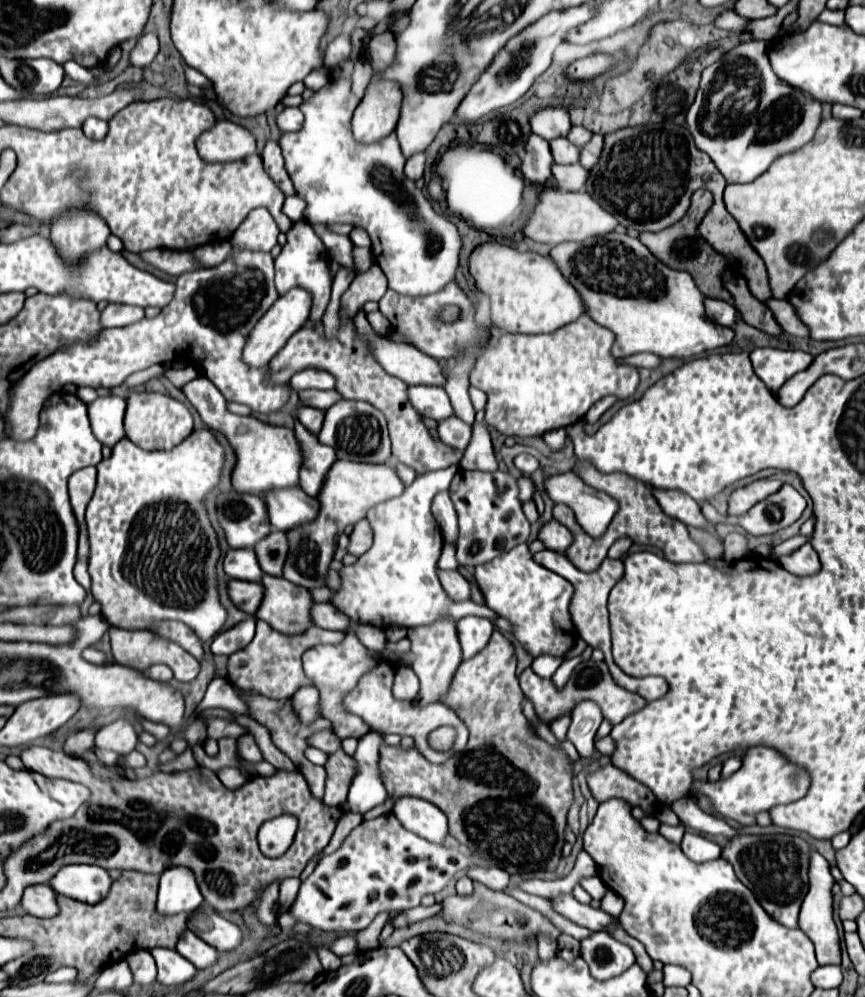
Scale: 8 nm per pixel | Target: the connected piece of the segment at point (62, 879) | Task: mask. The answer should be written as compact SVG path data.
M65 865L53 879L51 887L65 897L83 901L83 903L99 903L109 893L113 879L103 867L97 865Z

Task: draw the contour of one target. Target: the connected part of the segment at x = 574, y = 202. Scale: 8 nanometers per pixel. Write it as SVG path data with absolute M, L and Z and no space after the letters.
M545 189L539 195L539 203L531 213L527 225L523 227L523 233L533 241L559 245L565 241L581 241L611 233L617 225L617 219L609 215L589 193L565 193L559 189Z

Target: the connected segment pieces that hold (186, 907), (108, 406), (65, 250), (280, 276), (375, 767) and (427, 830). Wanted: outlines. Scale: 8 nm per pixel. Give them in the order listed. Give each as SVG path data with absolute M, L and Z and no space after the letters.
M169 867L169 871L161 875L157 897L157 911L161 915L193 913L201 903L203 895L187 867Z
M107 395L107 397L99 397L87 407L89 407L91 429L103 445L113 447L117 441L125 437L125 429L123 429L123 417L127 407L125 399L117 395Z
M71 205L51 225L49 237L65 259L79 261L87 251L103 247L109 233L105 219L91 207Z
M297 221L293 225L293 229L287 233L287 243L281 255L275 259L275 287L279 295L287 293L291 287L303 287L313 295L313 307L311 307L311 317L309 317L311 321L321 321L325 307L329 303L331 277L327 271L327 261L329 261L327 249L307 221Z
M367 733L359 739L359 747L353 755L359 773L355 773L347 797L349 809L353 813L367 813L387 799L387 791L379 773L381 743L383 737L379 733Z
M401 797L395 801L393 813L397 819L401 819L405 829L429 839L431 843L443 845L445 837L449 835L447 817L443 815L443 811L423 799Z

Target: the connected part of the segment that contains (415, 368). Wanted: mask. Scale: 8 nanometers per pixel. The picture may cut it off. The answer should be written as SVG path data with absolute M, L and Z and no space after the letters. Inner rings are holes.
M363 309L355 315L355 325L371 339L373 355L377 355L379 365L389 375L403 379L407 385L429 385L429 387L445 385L447 379L437 359L425 355L423 351L407 343L391 343L387 337L375 335L369 321L365 319Z

